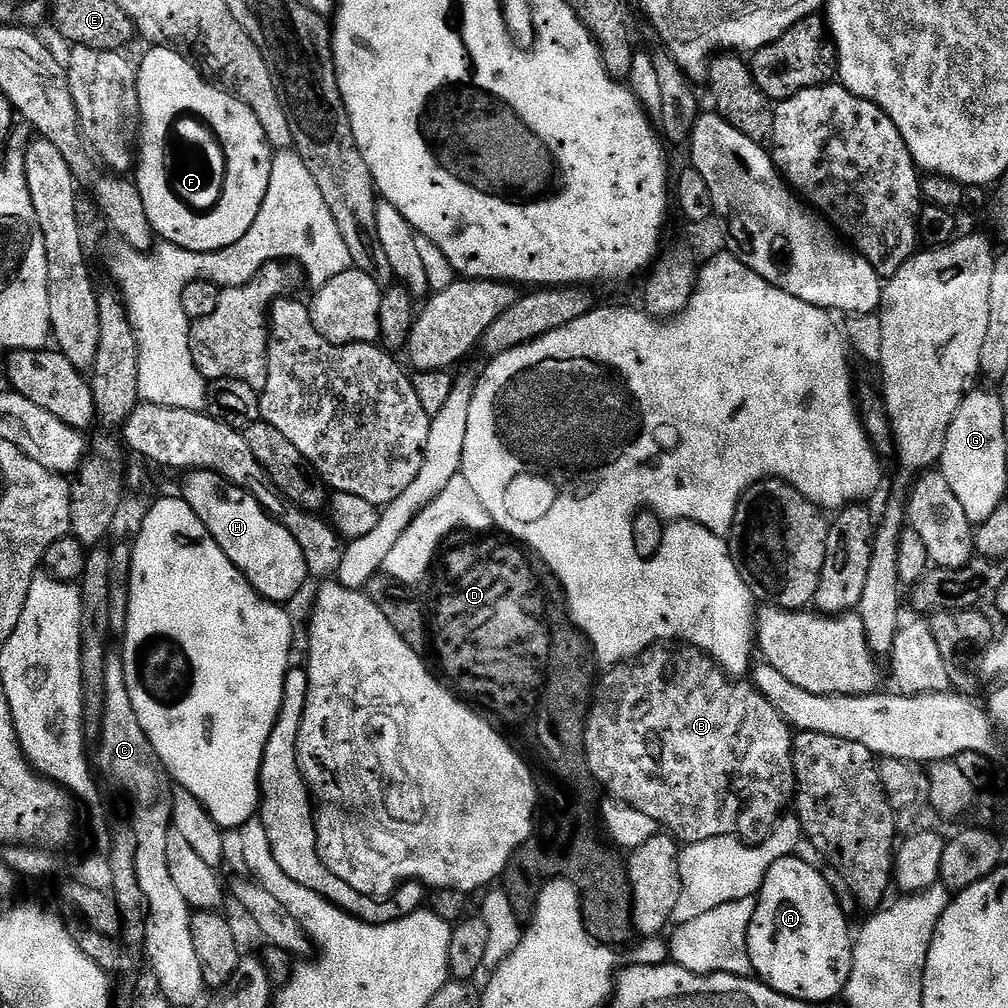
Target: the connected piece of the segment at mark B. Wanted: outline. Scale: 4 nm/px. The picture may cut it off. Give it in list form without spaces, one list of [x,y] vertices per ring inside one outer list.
[[[653,647],[630,661],[609,667],[605,671],[608,673],[599,677],[588,713],[588,729],[584,735],[584,749],[593,781],[599,784],[611,799],[620,800],[623,804],[632,806],[634,810],[642,810],[642,814],[648,815],[649,818],[654,818],[654,822],[658,822],[661,829],[675,836],[681,845],[687,846],[706,842],[710,838],[727,836],[741,842],[766,840],[785,815],[784,807],[793,803],[796,794],[796,771],[792,757],[793,729],[755,686],[729,676],[712,657],[703,654],[687,656],[684,652],[667,652],[664,648],[667,647]]]

